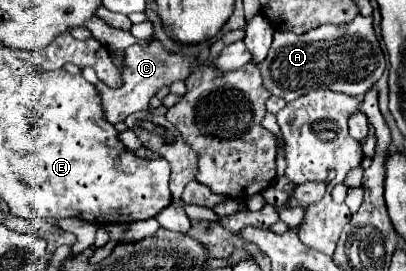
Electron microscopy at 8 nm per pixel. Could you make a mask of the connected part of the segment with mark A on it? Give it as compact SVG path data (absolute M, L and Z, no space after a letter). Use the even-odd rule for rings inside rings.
M356 16L344 26L324 24L306 34L278 30L266 60L260 64L264 88L286 102L314 90L328 88L350 96L364 96L386 68L382 48L372 28L372 16Z

